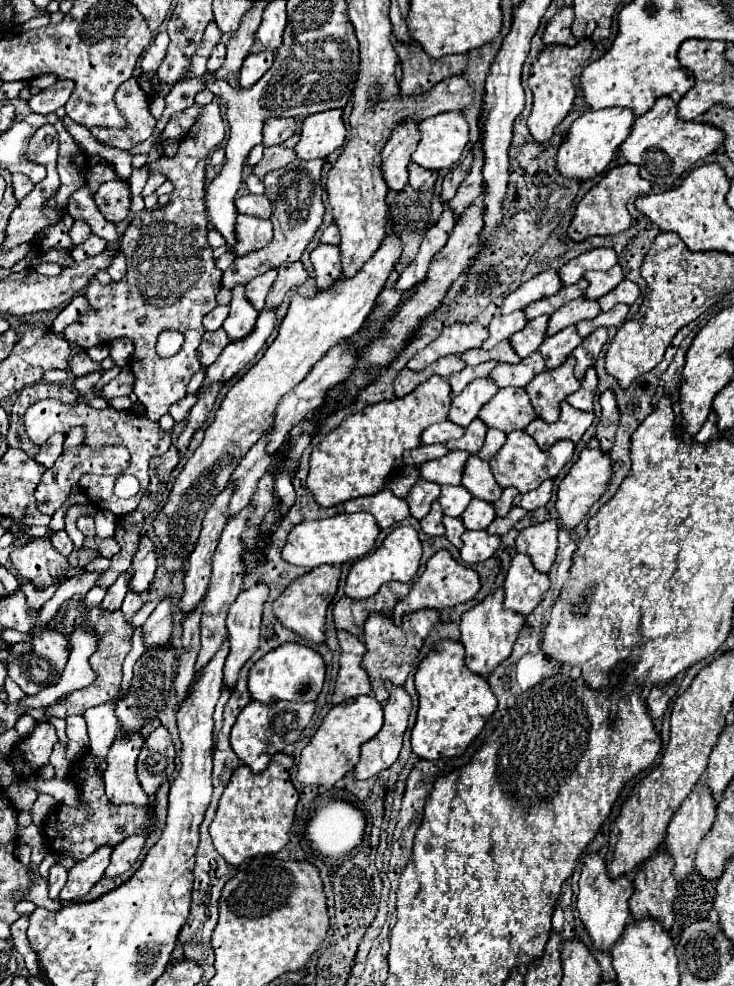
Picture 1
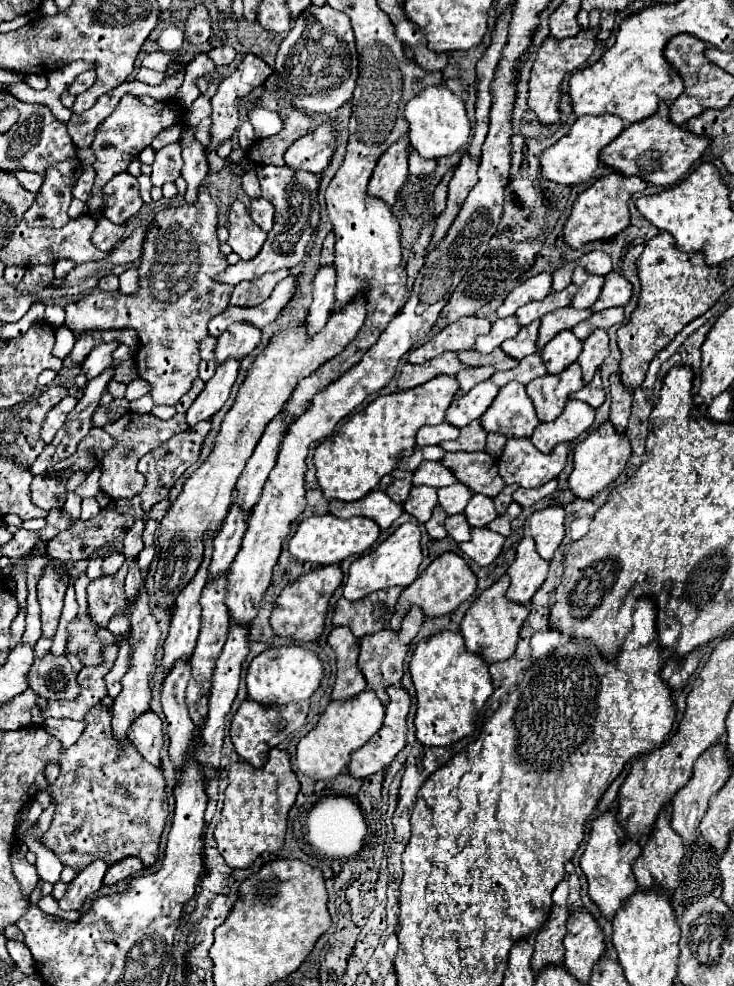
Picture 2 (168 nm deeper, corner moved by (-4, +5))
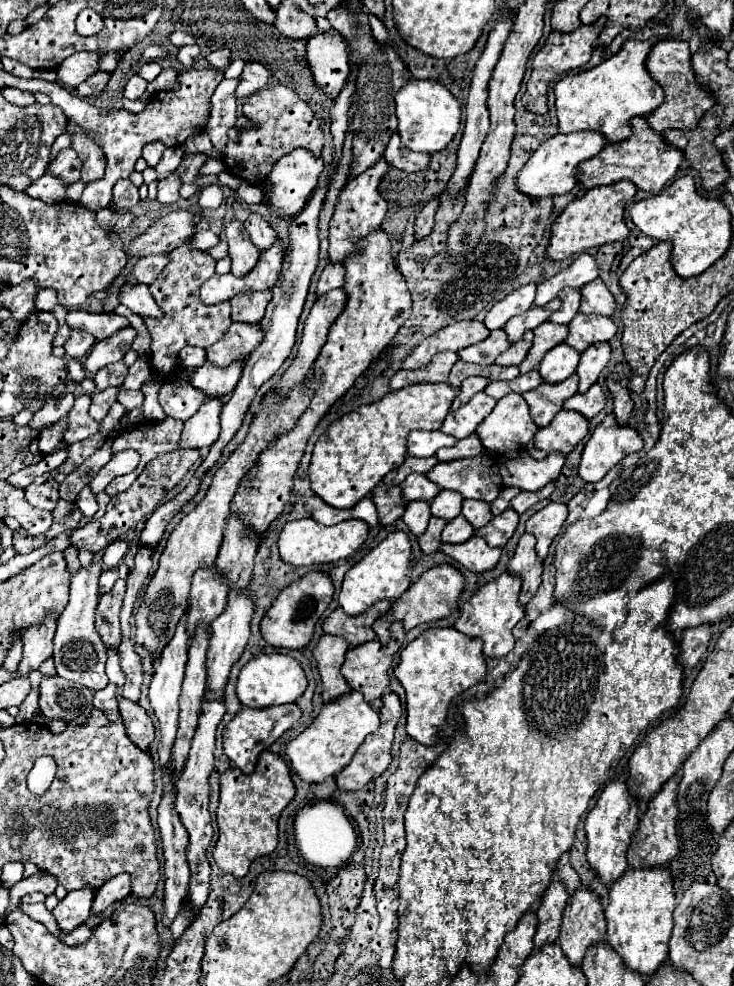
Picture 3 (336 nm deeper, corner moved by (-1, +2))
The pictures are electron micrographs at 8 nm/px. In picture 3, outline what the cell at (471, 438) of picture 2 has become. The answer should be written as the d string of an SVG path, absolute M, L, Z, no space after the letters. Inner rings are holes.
M470 435L466 439L460 439L454 447L436 451L436 457L440 461L456 461L456 459L466 459L466 457L476 457L480 453L482 453L480 439L476 435Z

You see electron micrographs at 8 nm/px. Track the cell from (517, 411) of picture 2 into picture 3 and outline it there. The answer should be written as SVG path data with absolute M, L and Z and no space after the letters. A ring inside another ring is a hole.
M506 395L478 425L476 435L480 437L484 449L504 455L508 451L524 449L536 431L538 427L532 423L524 397Z

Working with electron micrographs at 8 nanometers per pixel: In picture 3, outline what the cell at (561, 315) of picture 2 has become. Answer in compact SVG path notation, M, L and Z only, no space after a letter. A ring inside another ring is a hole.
M542 323L542 327L534 329L534 345L528 351L524 363L520 365L520 373L532 371L540 365L542 357L546 351L550 351L552 347L556 347L558 343L562 343L568 335L568 327L562 325L554 325L554 323Z

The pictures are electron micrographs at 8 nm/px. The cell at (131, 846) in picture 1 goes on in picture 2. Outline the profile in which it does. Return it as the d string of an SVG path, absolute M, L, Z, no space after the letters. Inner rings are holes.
M127 856L127 858L123 858L123 860L119 860L119 862L115 862L115 864L109 866L103 882L105 884L115 884L119 880L125 880L125 878L133 876L141 868L143 868L143 862L137 856Z

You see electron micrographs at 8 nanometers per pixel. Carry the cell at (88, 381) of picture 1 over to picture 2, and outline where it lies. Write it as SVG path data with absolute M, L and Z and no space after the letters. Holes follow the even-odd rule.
M109 342L109 344L99 344L81 364L81 372L87 376L87 380L93 380L95 376L99 376L101 372L105 372L109 366L113 366L113 358L111 352L117 346L117 342Z

